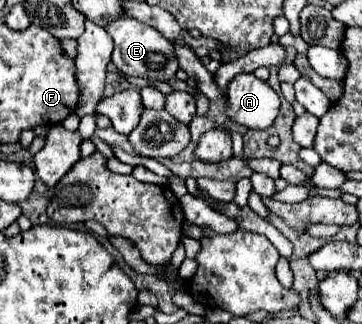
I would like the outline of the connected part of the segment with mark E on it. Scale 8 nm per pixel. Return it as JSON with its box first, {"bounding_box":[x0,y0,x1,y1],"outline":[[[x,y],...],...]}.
{"bounding_box":[105,16,177,82],"outline":[[[121,16],[119,20],[111,20],[105,26],[105,30],[115,42],[111,62],[125,76],[141,76],[141,78],[157,80],[157,82],[163,82],[163,80],[169,80],[175,76],[177,60],[173,56],[173,44],[169,44],[169,40],[163,34],[159,34],[155,28],[145,26],[143,22],[137,22],[133,18]]]}

